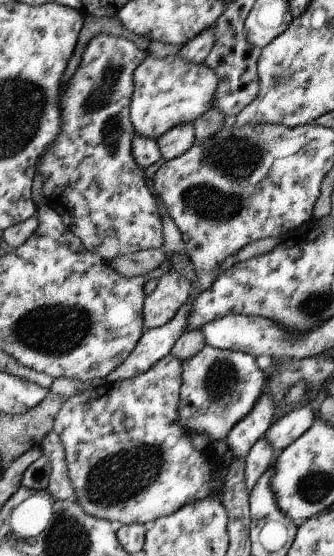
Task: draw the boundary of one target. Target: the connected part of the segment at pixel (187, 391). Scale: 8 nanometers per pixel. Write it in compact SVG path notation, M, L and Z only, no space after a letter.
M205 345L195 356L182 361L179 414L189 436L205 435L223 441L238 422L253 410L264 393L267 374L252 354Z

